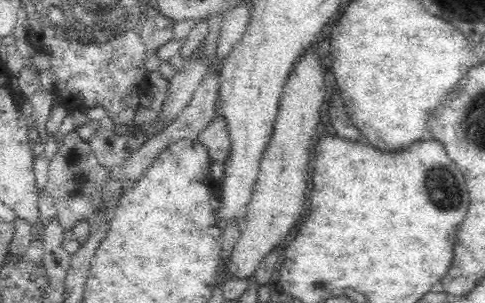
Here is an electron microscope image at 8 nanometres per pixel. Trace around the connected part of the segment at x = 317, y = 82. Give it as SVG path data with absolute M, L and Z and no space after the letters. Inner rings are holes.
M308 51L302 56L283 88L277 117L270 141L264 150L259 174L256 176L250 199L246 203L245 226L228 258L227 277L230 280L249 280L266 256L289 242L298 229L298 222L306 204L308 190L309 147L316 126L320 124L319 112L324 94L322 72L317 55Z

